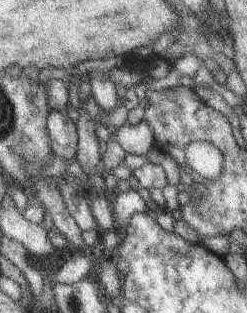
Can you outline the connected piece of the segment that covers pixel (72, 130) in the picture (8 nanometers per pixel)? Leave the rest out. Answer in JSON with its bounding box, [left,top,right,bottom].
[46,110,78,162]

